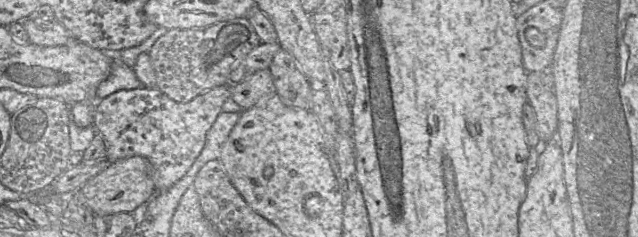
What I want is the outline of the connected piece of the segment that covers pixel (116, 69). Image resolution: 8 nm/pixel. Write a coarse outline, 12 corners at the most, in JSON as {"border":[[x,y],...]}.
{"border":[[112,54],[111,71],[96,89],[96,100],[142,86],[133,67]]}

